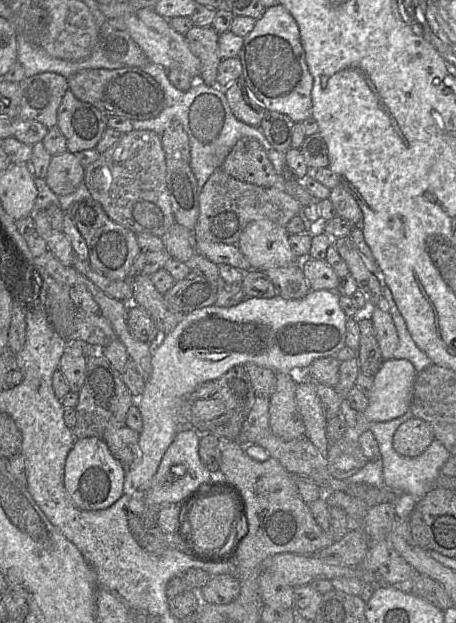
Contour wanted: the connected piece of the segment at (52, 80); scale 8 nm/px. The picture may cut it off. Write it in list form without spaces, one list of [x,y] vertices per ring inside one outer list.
[[[52,72],[25,77],[19,82],[21,104],[17,118],[35,120],[48,129],[57,125],[57,112],[68,88],[67,78]]]

